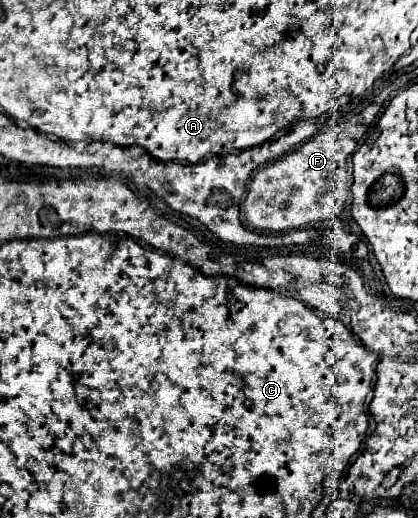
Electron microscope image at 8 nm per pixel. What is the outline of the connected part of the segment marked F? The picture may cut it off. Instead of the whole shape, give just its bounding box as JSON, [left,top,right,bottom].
[244,115,366,231]

